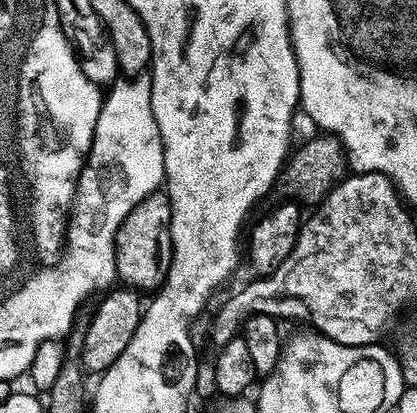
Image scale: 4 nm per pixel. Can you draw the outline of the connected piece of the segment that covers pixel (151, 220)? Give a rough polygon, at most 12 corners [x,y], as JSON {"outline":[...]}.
{"outline":[[144,197],[114,238],[117,278],[157,289],[170,268],[170,199]]}

